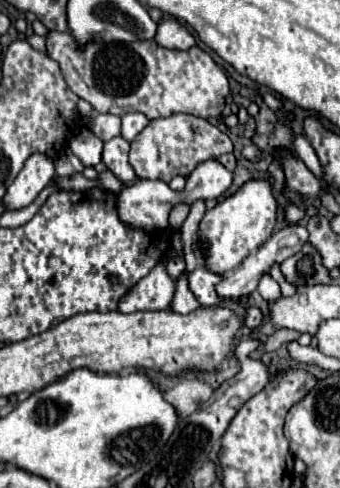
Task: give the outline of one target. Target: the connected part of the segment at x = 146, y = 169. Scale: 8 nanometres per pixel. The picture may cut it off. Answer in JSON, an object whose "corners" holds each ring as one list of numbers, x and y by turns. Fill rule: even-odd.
{"corners":[[177,113,149,121,149,125,139,133,139,137,131,141,129,163,139,179,161,179,169,183,175,175,187,177,201,161,215,159,231,151,233,143,229,135,223,133,219,127,211,125,207,119,201,117]]}

